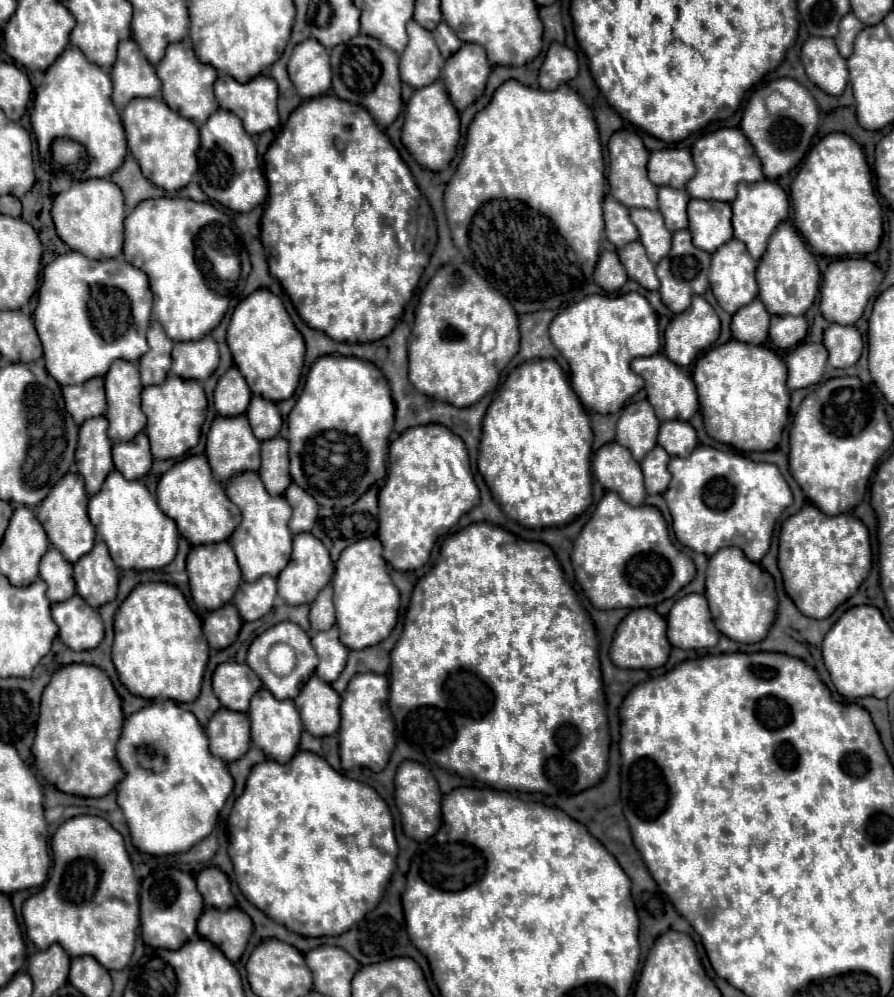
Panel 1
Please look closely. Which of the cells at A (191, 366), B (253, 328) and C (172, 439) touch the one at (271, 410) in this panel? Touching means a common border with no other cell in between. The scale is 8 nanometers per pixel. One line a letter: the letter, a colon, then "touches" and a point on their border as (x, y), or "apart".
A: apart
B: touches (264, 398)
C: apart

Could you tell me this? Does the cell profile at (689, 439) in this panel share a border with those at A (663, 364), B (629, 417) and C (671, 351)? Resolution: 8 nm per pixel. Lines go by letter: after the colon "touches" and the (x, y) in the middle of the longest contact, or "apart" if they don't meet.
A: touches (675, 419)
B: touches (658, 432)
C: apart

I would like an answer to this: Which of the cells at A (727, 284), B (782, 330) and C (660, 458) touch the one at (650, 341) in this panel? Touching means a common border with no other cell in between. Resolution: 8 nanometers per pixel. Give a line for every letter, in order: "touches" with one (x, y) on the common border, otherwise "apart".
A: apart
B: apart
C: apart

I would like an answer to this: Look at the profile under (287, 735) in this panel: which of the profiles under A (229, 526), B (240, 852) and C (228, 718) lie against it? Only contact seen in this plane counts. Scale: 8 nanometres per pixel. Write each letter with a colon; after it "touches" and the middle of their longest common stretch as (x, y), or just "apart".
A: apart
B: touches (281, 762)
C: touches (250, 727)

